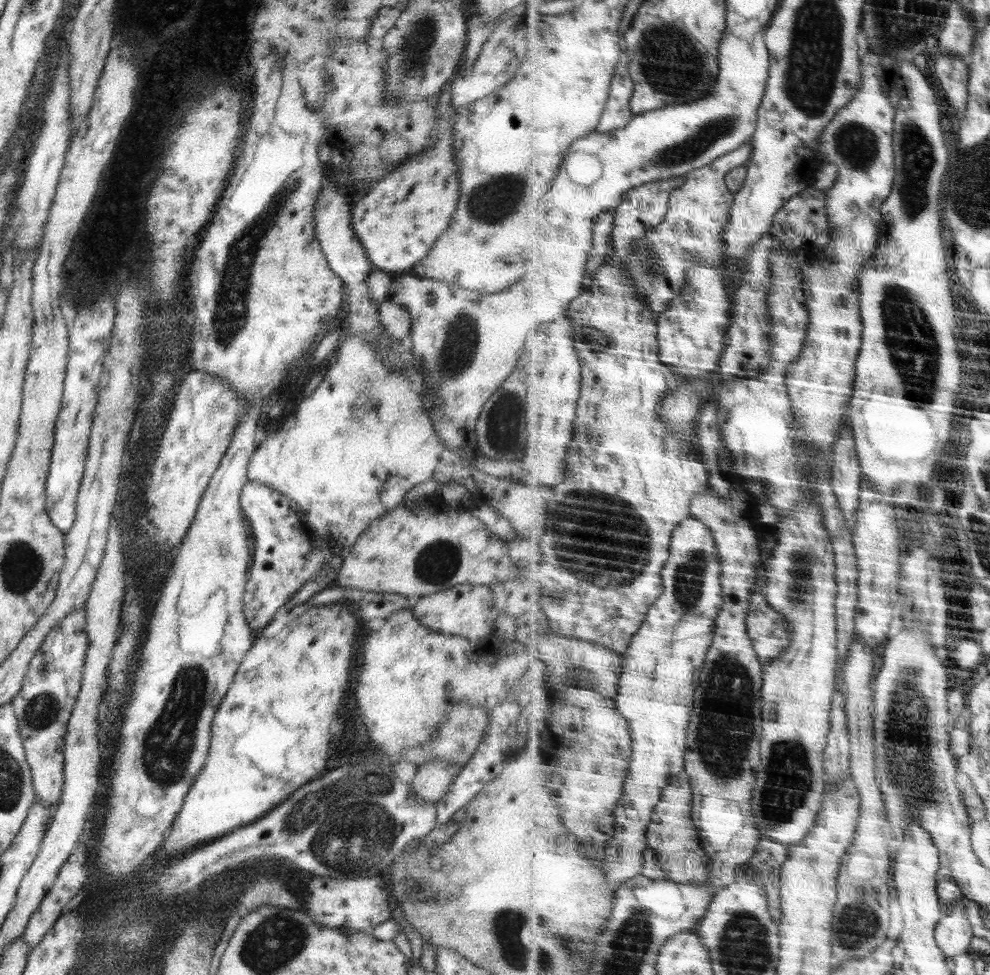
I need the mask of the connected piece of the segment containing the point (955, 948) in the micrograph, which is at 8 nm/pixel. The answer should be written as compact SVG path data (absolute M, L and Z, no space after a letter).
M964 912L951 913L938 926L938 944L952 958L971 952L974 937L972 924Z

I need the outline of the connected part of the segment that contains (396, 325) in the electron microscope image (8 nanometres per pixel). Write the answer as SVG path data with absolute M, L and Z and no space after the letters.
M386 300L378 307L378 313L385 332L392 339L408 342L412 330L412 315L406 307Z

